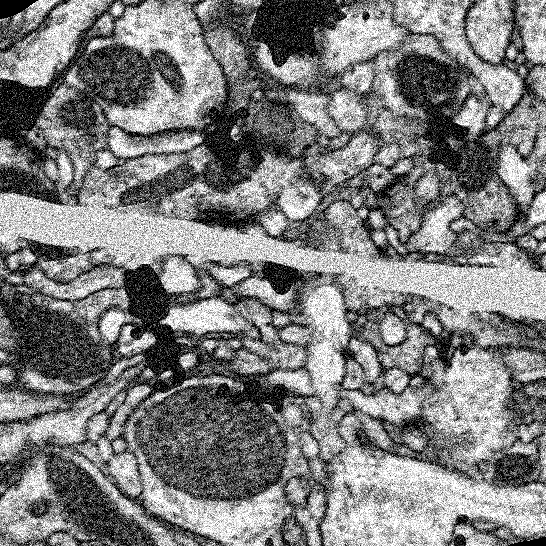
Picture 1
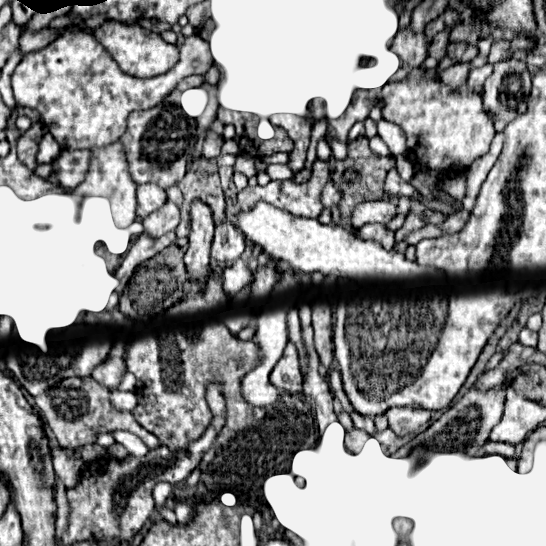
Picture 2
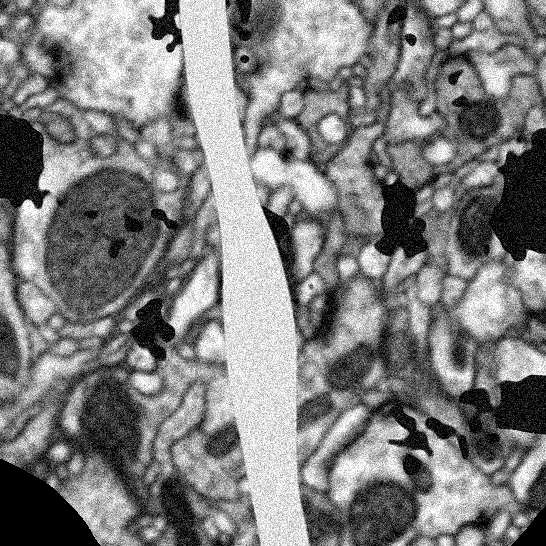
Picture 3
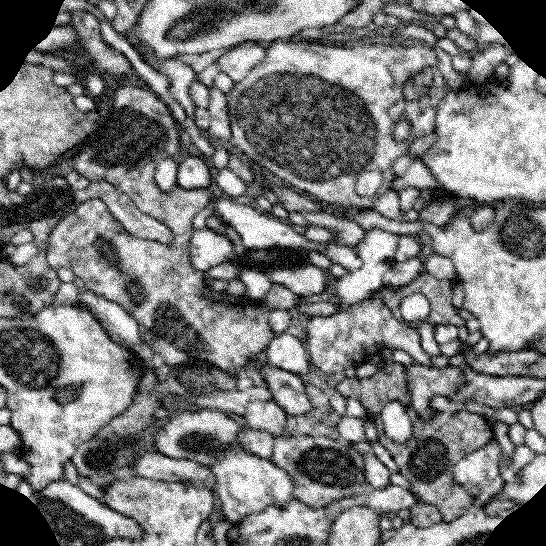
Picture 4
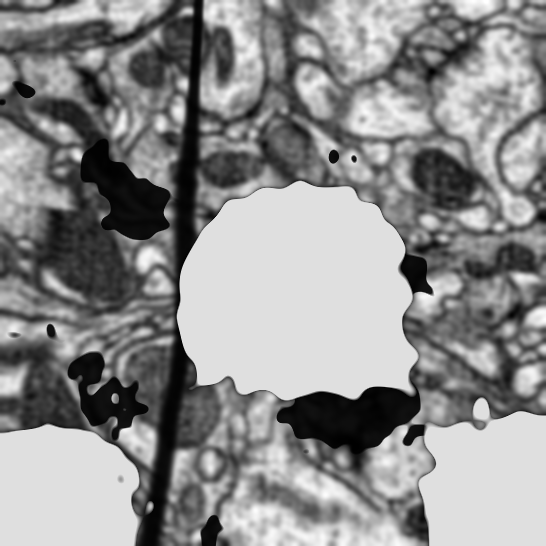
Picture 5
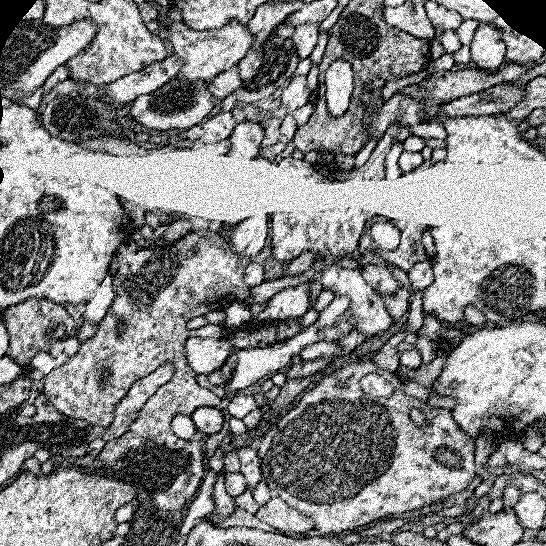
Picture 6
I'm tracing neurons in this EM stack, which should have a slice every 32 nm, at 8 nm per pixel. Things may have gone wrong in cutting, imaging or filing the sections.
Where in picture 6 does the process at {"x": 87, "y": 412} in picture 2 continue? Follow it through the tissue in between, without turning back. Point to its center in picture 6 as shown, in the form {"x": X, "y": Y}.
{"x": 34, "y": 325}

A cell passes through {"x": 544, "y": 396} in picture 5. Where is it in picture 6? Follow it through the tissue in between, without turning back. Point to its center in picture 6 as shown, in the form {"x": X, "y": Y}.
{"x": 524, "y": 47}

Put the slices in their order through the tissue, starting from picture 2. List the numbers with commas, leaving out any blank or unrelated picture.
2, 5, 1, 3, 4, 6

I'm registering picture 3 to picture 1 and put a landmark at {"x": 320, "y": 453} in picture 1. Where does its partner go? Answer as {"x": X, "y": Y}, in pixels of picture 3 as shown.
{"x": 146, "y": 140}

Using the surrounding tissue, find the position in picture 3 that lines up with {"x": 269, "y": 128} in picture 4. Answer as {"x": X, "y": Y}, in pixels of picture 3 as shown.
{"x": 101, "y": 277}

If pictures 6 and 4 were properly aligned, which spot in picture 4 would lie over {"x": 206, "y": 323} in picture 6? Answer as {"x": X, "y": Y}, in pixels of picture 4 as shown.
{"x": 222, "y": 282}

